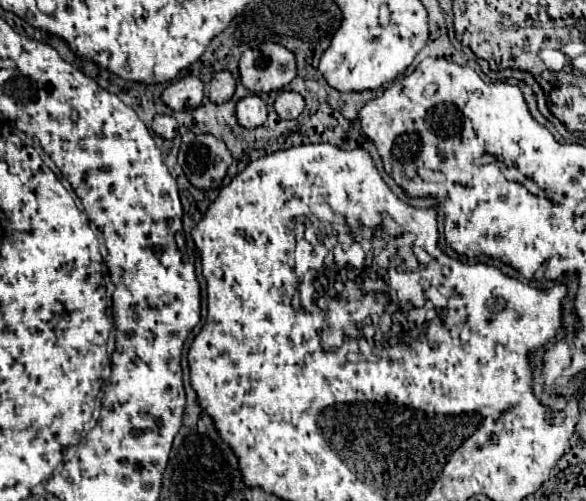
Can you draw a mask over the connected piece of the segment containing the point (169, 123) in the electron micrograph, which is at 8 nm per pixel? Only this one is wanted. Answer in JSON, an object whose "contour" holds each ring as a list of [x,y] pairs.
{"contour":[[[165,114],[155,116],[151,128],[157,136],[161,136],[165,140],[173,140],[177,136],[177,120],[173,116],[165,116]]]}

